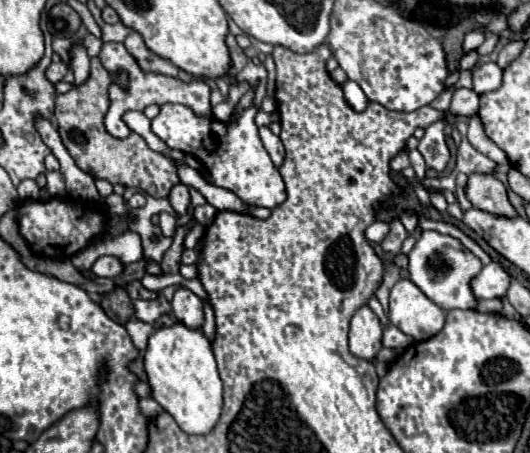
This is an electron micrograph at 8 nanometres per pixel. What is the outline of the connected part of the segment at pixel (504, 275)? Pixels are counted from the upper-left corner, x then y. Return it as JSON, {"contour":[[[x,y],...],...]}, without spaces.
{"contour":[[[490,263],[474,279],[472,289],[474,289],[474,295],[480,299],[496,299],[506,295],[510,281],[512,281],[512,275],[500,263]]]}

